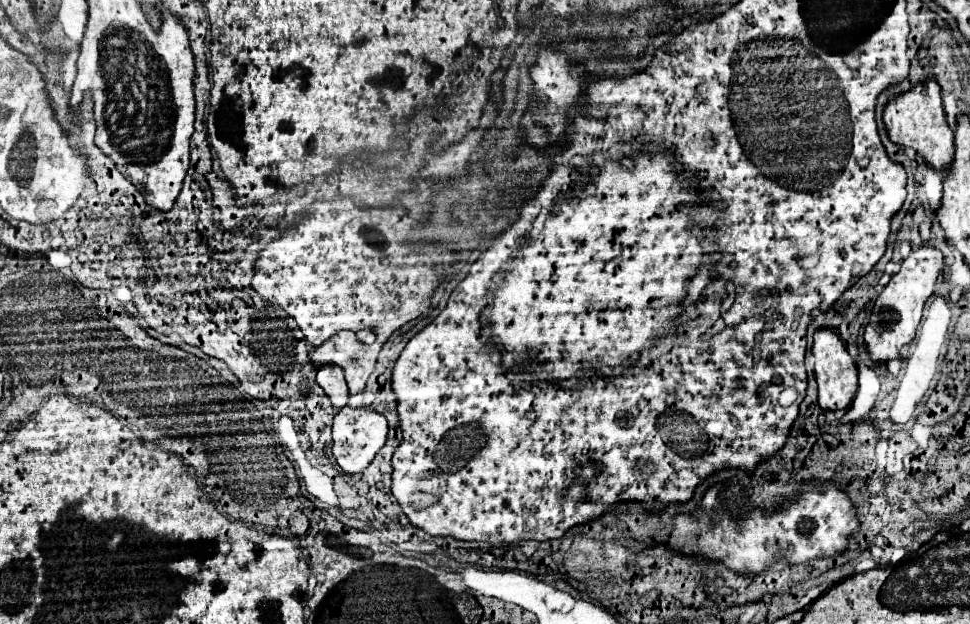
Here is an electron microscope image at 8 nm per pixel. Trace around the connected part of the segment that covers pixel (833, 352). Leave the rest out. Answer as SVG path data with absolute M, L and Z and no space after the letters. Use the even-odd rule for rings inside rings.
M817 328L813 336L813 356L815 356L815 380L819 386L819 406L823 410L843 410L851 404L857 392L857 366L851 358L845 342L835 328Z

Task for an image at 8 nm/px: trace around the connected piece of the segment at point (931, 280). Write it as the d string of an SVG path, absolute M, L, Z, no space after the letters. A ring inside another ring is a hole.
M913 246L909 258L901 262L901 270L891 276L889 284L883 288L883 292L877 296L871 312L871 322L865 328L865 344L871 352L873 362L887 362L899 350L909 344L915 336L915 328L921 320L921 310L925 300L935 292L935 280L939 272L943 270L943 254L929 246Z

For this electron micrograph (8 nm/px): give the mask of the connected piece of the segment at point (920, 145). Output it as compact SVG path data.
M929 78L925 82L913 84L911 90L895 96L887 102L883 110L883 120L889 132L889 138L895 144L911 146L915 152L919 152L931 166L943 170L953 160L953 130L947 124L947 116L941 104L941 86L935 78Z

